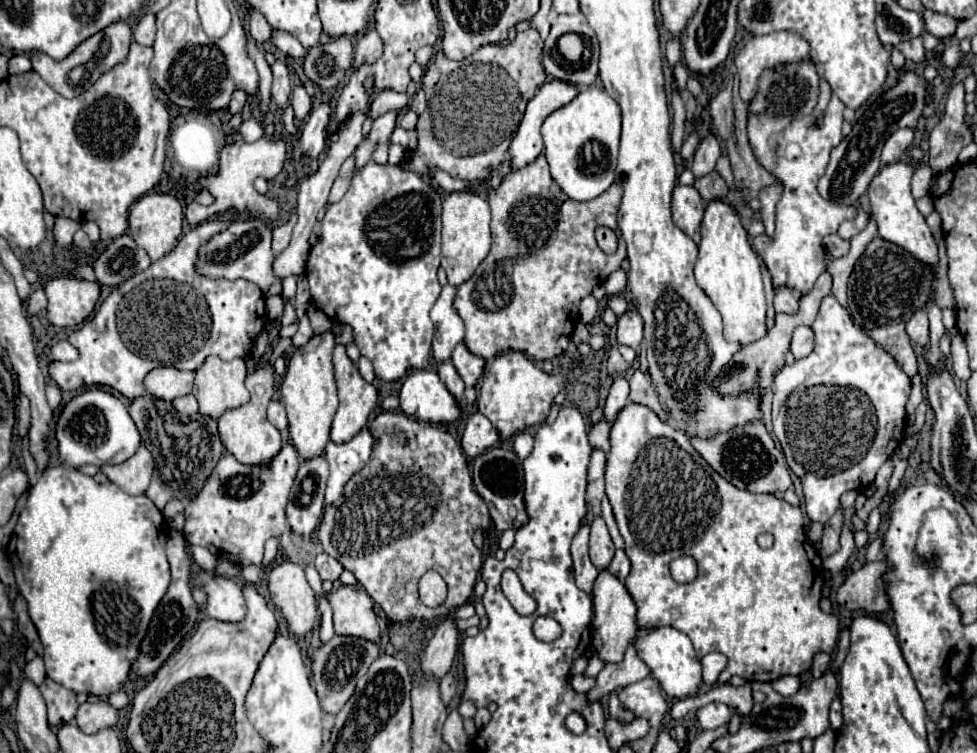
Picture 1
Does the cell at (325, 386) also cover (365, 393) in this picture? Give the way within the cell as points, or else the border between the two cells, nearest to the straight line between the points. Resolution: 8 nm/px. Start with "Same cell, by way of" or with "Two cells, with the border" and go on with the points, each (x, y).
Two cells, with the border (330, 441), (331, 426), (339, 407), (338, 388), (335, 382), (332, 361), (333, 350), (336, 348), (336, 345)

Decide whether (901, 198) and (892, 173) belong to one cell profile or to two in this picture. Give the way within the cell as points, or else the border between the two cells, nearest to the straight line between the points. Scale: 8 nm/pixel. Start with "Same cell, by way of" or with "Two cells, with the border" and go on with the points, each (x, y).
Same cell, by way of (896, 187)

